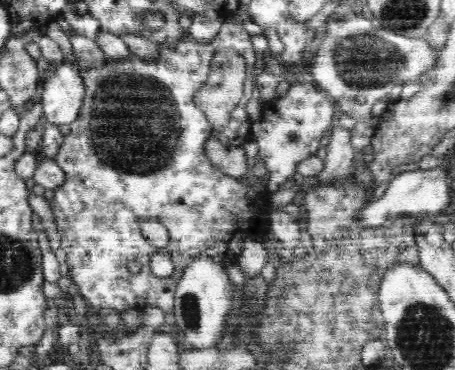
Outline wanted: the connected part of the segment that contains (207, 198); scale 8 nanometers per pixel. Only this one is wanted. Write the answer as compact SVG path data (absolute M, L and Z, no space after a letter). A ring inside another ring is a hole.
M55 19L52 22L44 24L44 26L40 27L39 30L42 35L52 38L52 40L60 46L60 49L62 50L62 62L72 63L73 66L79 68L79 72L83 76L84 87L87 88L87 93L86 96L84 96L84 102L80 110L79 117L76 118L74 122L70 123L70 132L65 136L58 154L52 158L56 163L58 163L60 168L64 169L66 178L60 186L53 188L54 197L50 202L50 206L55 217L57 233L60 236L60 246L62 246L62 250L64 250L67 256L66 258L70 271L70 278L76 286L80 286L82 296L88 300L87 308L89 310L96 314L100 311L106 312L108 310L121 314L125 310L130 310L130 308L135 308L140 311L145 306L157 306L160 310L163 310L166 313L172 311L175 306L176 285L179 282L180 277L183 276L184 269L186 269L187 266L196 258L208 257L209 260L214 261L217 265L222 265L225 270L228 270L228 266L236 262L236 258L238 258L238 254L240 254L240 250L242 250L242 246L244 246L244 240L248 240L248 238L253 238L254 240L261 242L268 240L268 237L271 234L270 228L272 213L288 213L293 220L300 220L300 218L302 218L302 216L300 216L300 208L298 208L298 206L294 206L292 203L284 204L282 206L270 206L264 198L260 198L260 200L252 200L252 198L248 198L248 188L250 188L250 184L242 184L242 182L238 182L238 180L232 177L232 175L227 175L223 170L220 170L219 167L216 167L211 162L211 159L207 157L206 145L212 137L218 137L221 144L229 145L231 143L238 142L238 140L232 140L232 138L238 138L240 134L242 134L242 138L244 139L251 136L252 122L250 122L245 108L248 100L250 100L253 93L255 93L254 76L256 76L256 74L254 74L254 62L256 62L256 52L252 47L251 35L248 32L245 32L244 28L240 28L236 22L224 20L219 34L208 43L198 43L185 38L174 47L162 46L160 56L155 60L142 60L140 57L131 54L130 56L126 56L126 58L122 59L109 59L103 66L91 70L80 69L80 65L76 63L75 57L73 56L74 52L71 48L71 38L66 36ZM224 48L232 48L240 53L244 57L248 70L246 75L247 79L245 80L243 87L242 100L239 100L240 104L236 104L236 110L232 112L232 120L230 120L230 124L228 124L226 128L221 127L219 129L215 129L210 124L210 121L206 120L204 112L200 112L200 110L196 108L196 104L194 104L194 95L198 90L200 90L200 88L202 88L202 86L204 86L204 84L206 84L206 80L208 80L214 55L220 52L220 50L224 50ZM150 82L158 82L162 88L150 88ZM146 219L159 220L167 228L167 231L169 232L169 243L164 247L164 250L152 245L150 240L141 233L140 222ZM162 251L168 253L168 255L172 257L172 261L174 261L174 274L172 274L172 276L168 276L168 278L160 278L156 276L151 272L150 268L150 256L152 256L152 253ZM128 262L138 262L138 264L140 264L140 272L138 272L138 274L130 274L130 272L128 272Z

